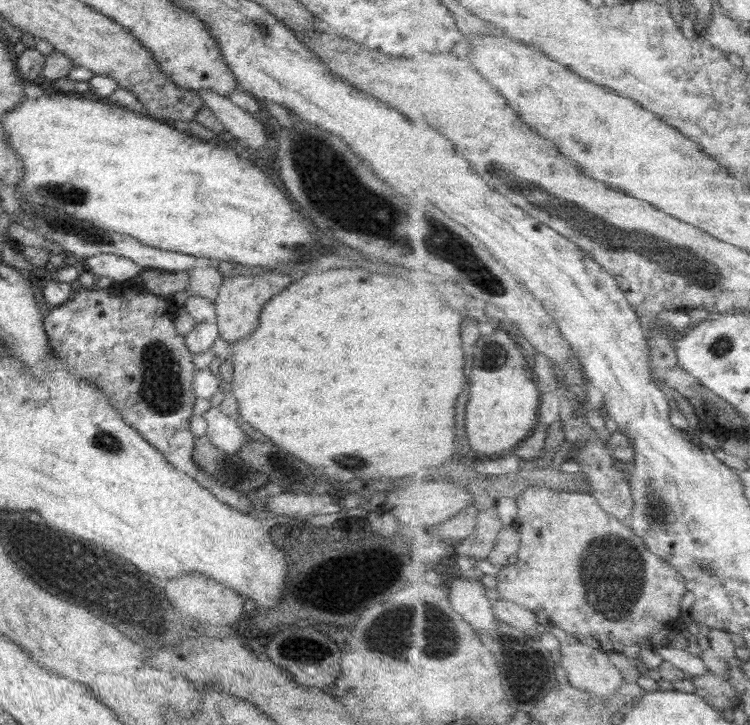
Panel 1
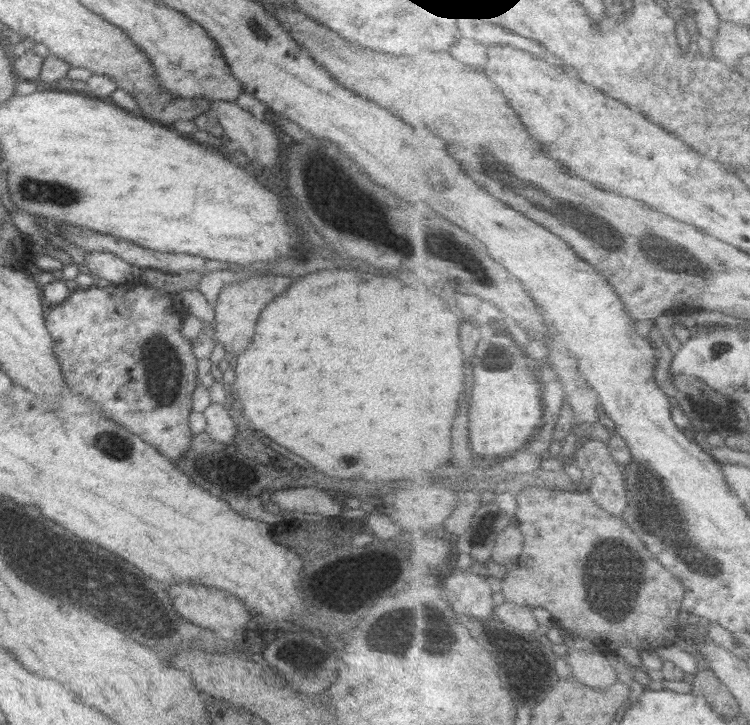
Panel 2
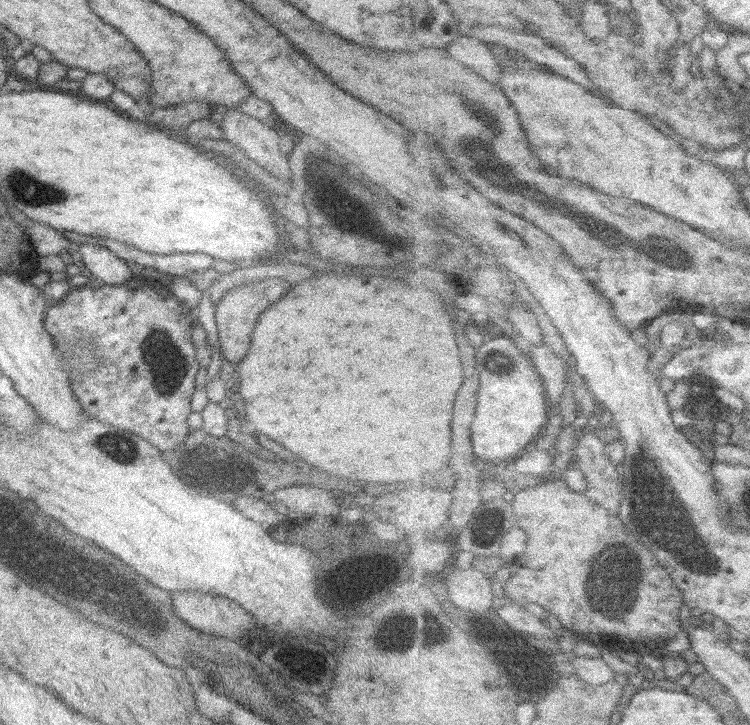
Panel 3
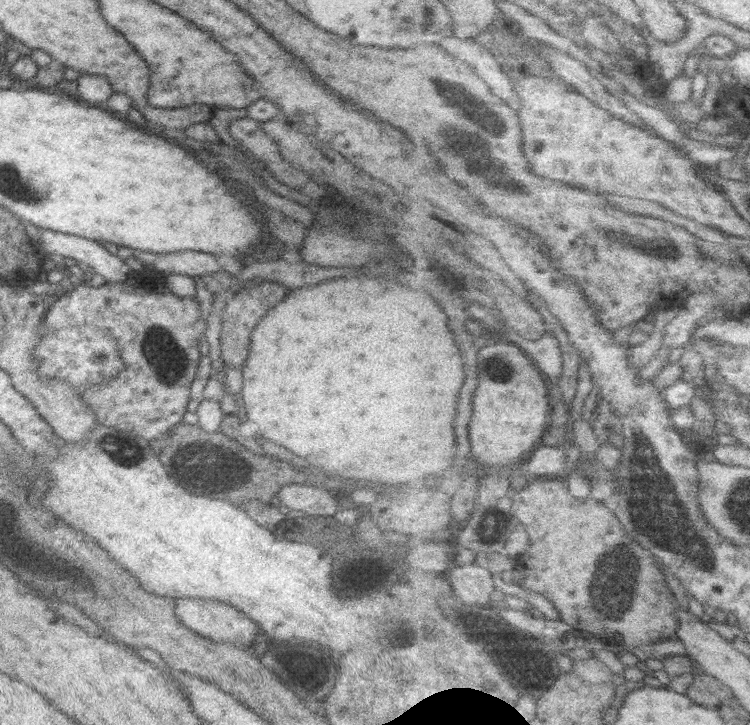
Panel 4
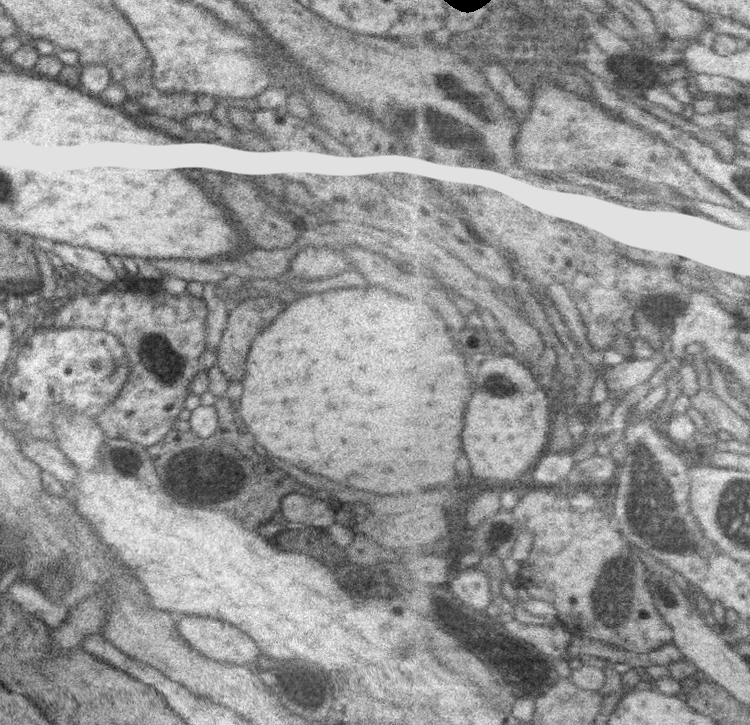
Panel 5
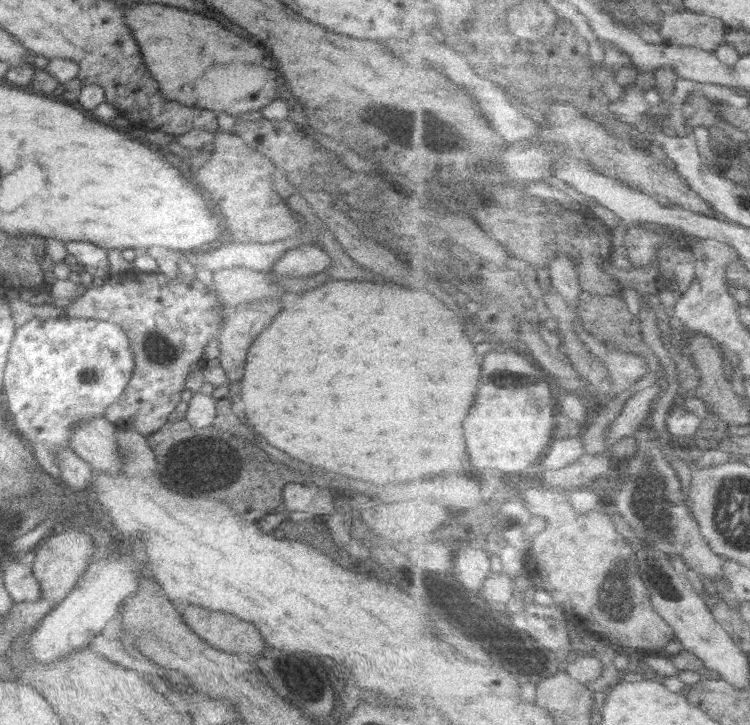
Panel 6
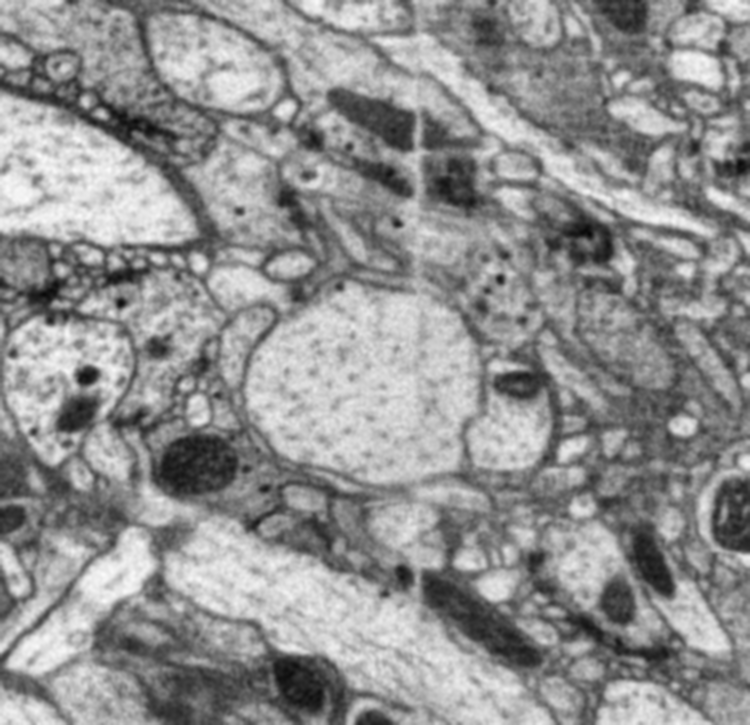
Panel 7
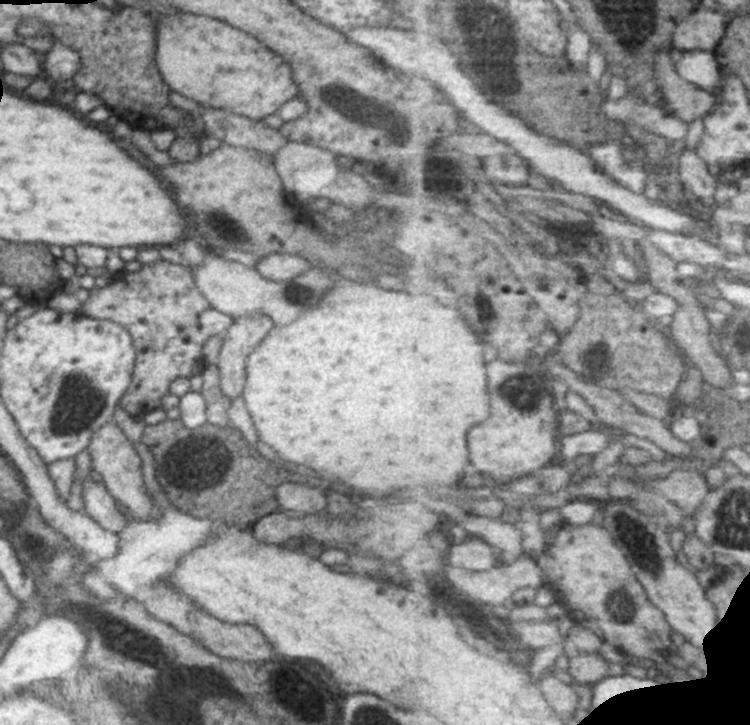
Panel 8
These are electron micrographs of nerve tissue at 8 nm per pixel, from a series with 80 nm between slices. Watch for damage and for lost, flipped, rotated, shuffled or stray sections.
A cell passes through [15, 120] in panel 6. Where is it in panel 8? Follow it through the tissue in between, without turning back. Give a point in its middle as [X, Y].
[30, 173]

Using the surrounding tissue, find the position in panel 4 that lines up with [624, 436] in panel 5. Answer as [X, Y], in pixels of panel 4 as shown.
[625, 428]

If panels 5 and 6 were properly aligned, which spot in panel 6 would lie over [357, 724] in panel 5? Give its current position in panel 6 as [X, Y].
[359, 710]

